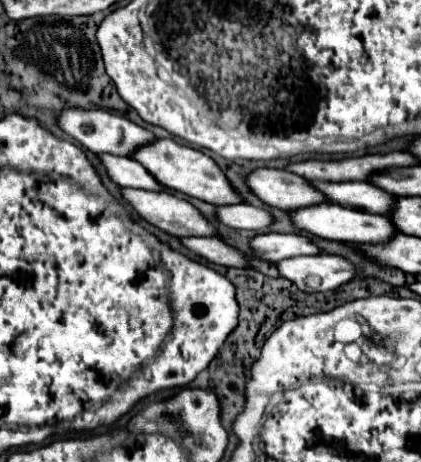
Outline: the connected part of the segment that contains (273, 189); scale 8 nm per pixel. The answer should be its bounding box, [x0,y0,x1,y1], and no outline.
[244,168,326,210]

